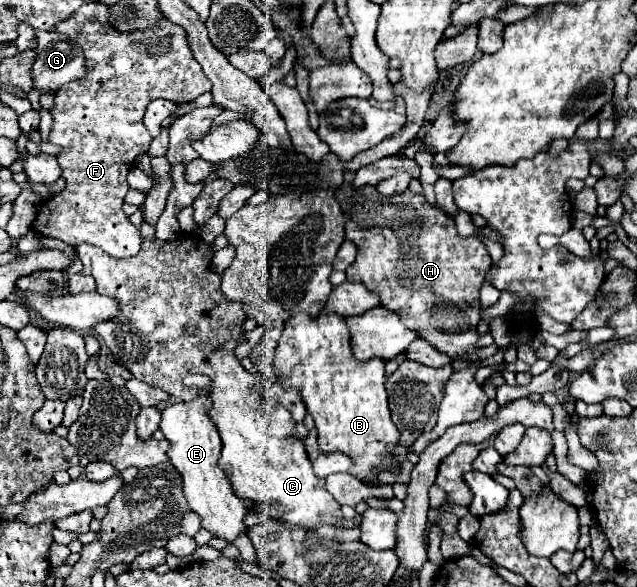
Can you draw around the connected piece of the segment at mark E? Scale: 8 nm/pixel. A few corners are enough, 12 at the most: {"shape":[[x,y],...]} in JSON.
{"shape":[[202,393],[162,411],[168,459],[202,527],[230,543],[246,531],[240,499],[218,465],[222,443]]}

